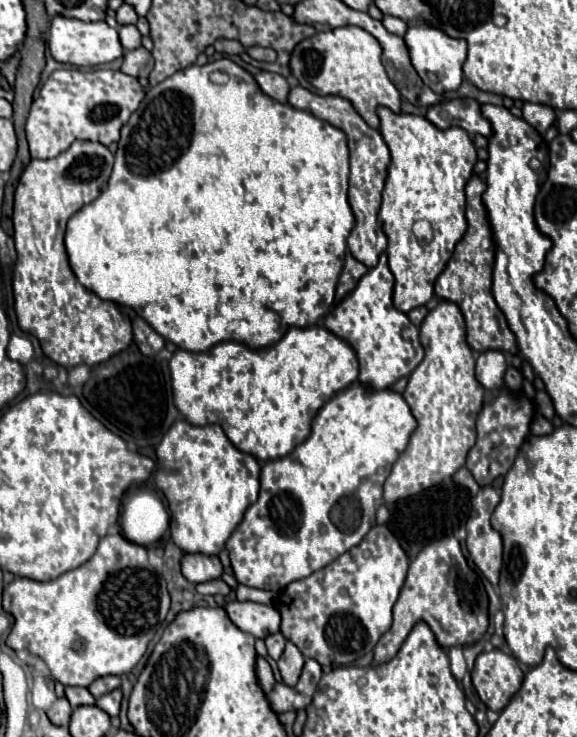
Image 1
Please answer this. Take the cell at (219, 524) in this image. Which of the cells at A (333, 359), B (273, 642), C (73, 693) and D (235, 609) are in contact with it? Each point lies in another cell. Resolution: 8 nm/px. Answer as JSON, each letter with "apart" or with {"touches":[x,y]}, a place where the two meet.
{"A":{"touches":[225,436]},"B":"apart","C":"apart","D":"apart"}

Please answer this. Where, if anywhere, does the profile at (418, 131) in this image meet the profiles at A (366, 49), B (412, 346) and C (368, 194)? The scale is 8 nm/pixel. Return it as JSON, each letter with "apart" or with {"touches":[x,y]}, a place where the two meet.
{"A":{"touches":[387,108]},"B":{"touches":[393,285]},"C":{"touches":[383,189]}}

